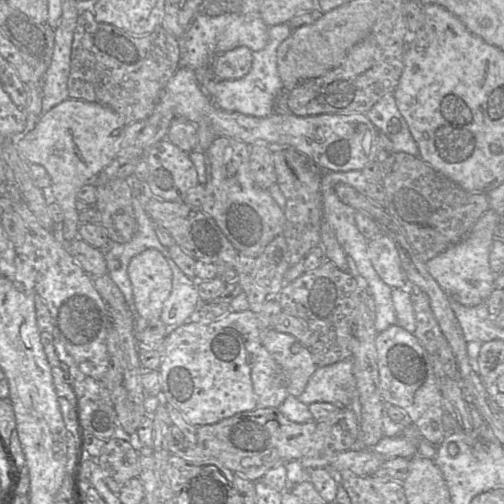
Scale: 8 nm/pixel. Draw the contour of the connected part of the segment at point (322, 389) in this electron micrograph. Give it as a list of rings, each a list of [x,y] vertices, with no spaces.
[[[348,357],[333,364],[317,367],[303,393],[297,398],[306,405],[325,402],[348,406],[353,388],[353,359]]]

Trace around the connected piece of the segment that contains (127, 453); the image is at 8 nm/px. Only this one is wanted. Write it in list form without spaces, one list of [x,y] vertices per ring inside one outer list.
[[[111,438],[106,441],[97,465],[104,473],[108,488],[119,494],[132,478],[139,477],[139,454],[127,439]]]

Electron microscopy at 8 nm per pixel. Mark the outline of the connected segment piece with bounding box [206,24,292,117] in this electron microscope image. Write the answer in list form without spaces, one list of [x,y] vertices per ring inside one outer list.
[[[288,24],[274,25],[268,28],[269,42],[265,48],[253,52],[250,71],[235,80],[214,79],[207,84],[208,97],[219,108],[230,112],[240,112],[254,117],[266,117],[273,113],[277,95],[284,88],[277,69],[277,49],[292,33]]]

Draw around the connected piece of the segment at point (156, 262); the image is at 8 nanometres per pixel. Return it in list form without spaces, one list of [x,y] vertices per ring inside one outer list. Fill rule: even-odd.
[[[156,249],[134,256],[128,265],[133,290],[133,310],[146,321],[159,319],[172,288],[172,270]]]

